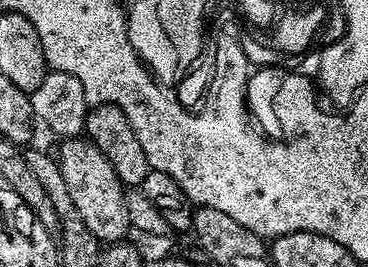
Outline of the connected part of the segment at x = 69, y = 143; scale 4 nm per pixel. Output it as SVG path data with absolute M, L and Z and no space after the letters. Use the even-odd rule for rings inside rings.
M66 137L61 140L61 143L62 148L56 151L58 168L60 173L64 173L64 185L68 185L68 193L72 196L72 201L76 201L76 213L80 213L84 225L88 225L88 229L92 229L92 233L103 244L113 245L125 240L126 231L128 232L130 227L130 218L126 208L124 184L116 177L116 169L108 165L108 157L104 157L104 153L100 153L100 149L96 149L96 145L85 137Z

